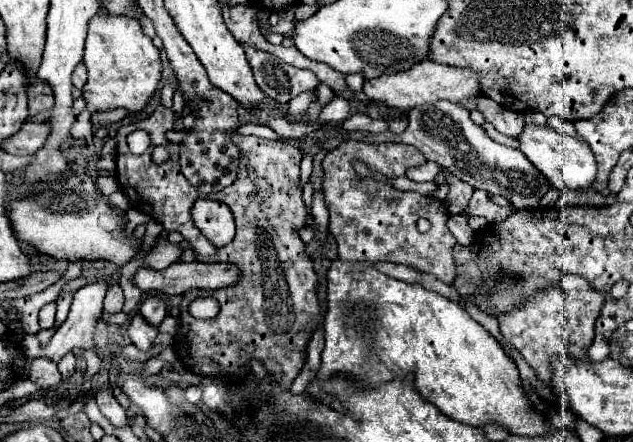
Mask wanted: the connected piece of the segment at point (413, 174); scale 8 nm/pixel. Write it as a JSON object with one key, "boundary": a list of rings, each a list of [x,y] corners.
{"boundary":[[[426,162],[420,168],[412,168],[406,176],[414,182],[434,182],[440,174],[440,166],[436,162]]]}

